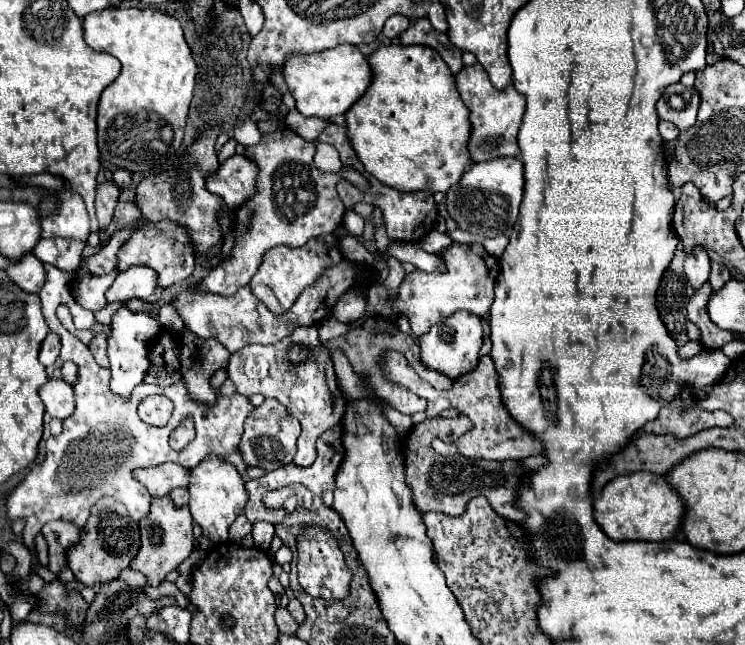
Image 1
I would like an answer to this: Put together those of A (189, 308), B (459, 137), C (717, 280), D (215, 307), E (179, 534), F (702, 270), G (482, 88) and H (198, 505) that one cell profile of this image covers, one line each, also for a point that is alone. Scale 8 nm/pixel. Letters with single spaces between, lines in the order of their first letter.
A D
B
C
E
F
G
H

